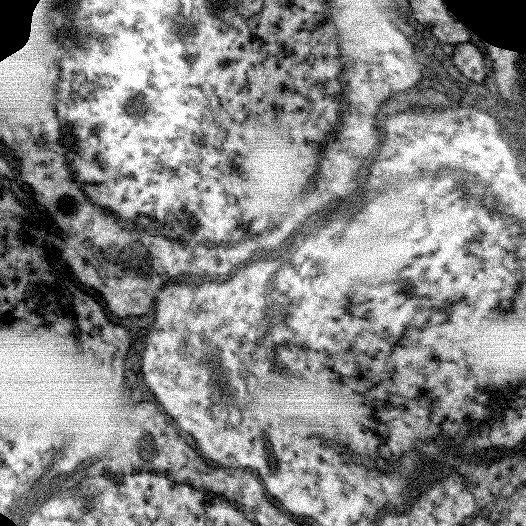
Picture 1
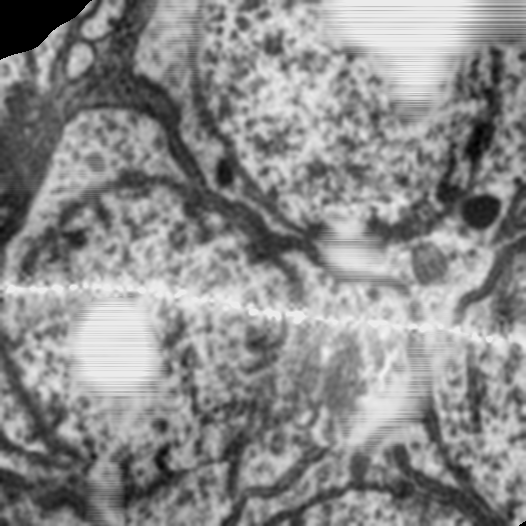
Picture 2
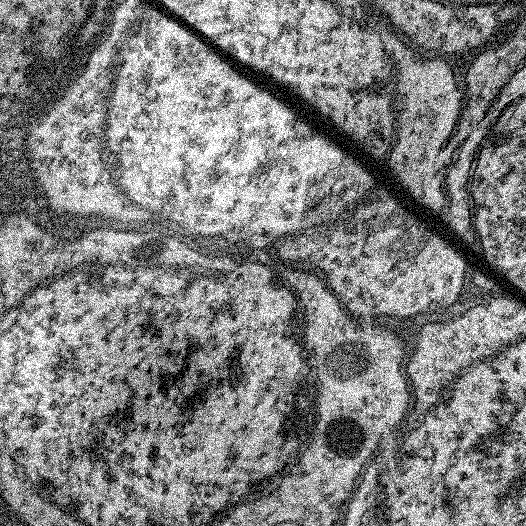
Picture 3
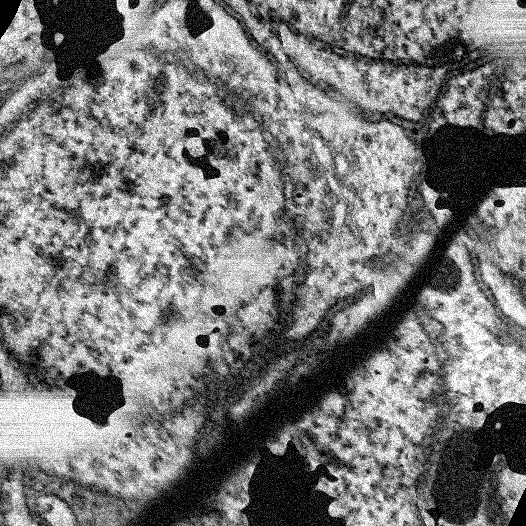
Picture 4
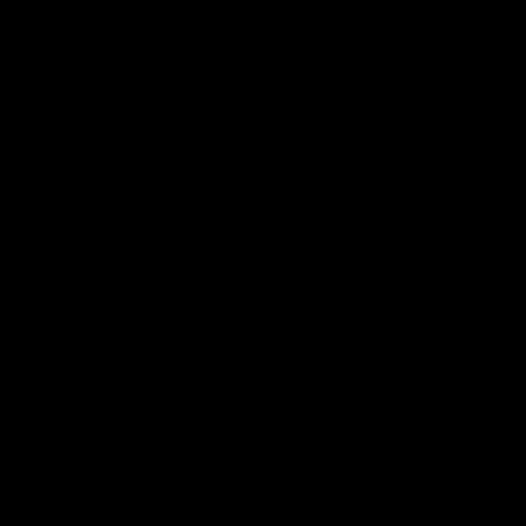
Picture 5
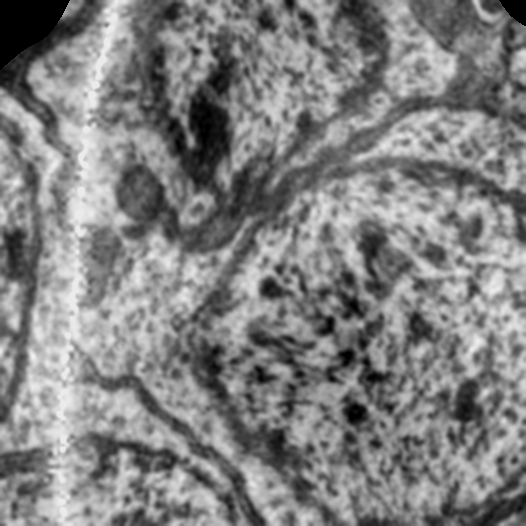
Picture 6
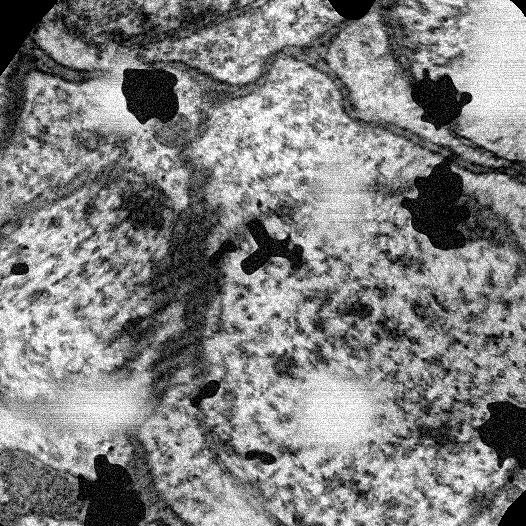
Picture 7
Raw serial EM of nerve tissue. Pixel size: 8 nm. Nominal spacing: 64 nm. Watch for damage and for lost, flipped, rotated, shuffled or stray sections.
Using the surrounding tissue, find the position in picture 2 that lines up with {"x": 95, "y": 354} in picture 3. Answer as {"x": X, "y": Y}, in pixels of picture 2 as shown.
{"x": 282, "y": 81}

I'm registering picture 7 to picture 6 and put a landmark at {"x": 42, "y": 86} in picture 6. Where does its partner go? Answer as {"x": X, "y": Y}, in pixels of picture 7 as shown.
{"x": 46, "y": 86}

